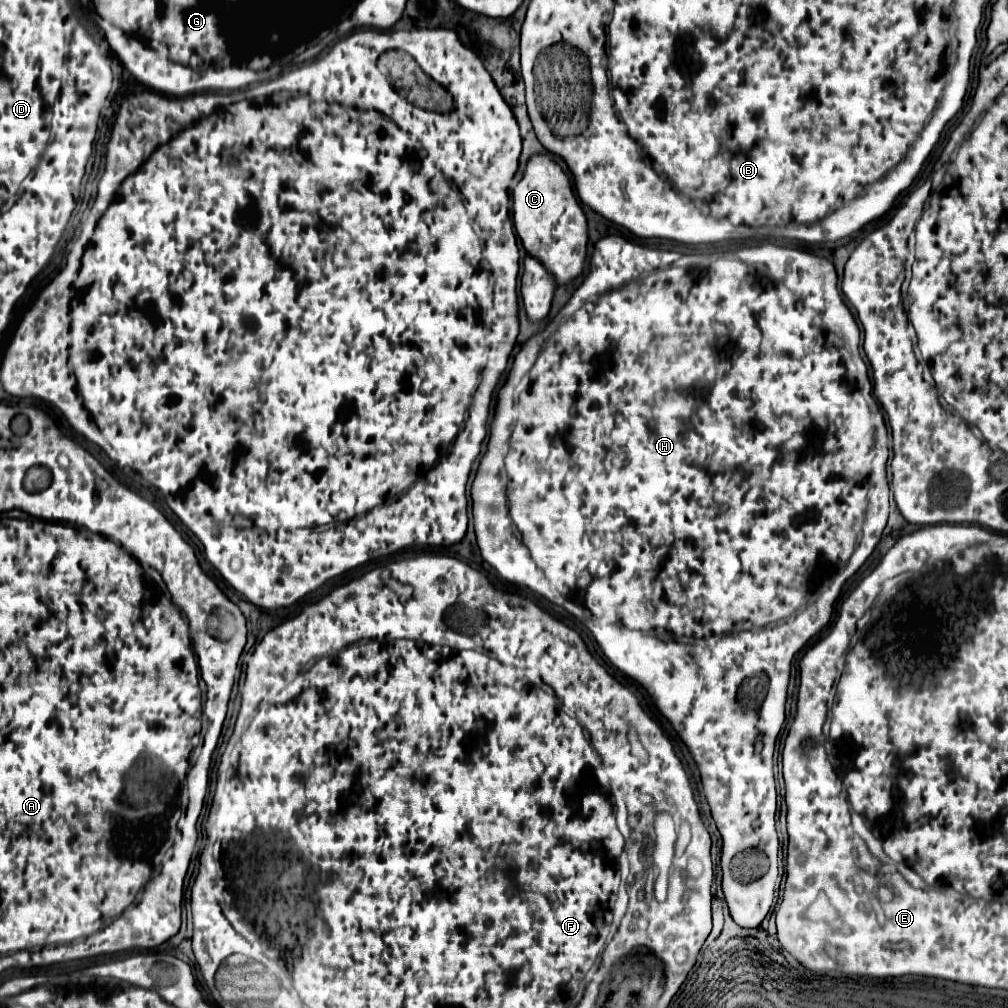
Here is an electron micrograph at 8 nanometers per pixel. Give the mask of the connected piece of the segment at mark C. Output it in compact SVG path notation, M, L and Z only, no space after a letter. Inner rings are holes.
M532 156L522 180L514 184L514 226L528 254L536 256L564 284L582 272L588 244L586 216L566 172L550 156Z

